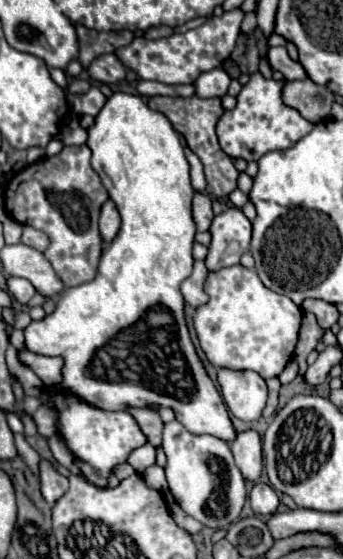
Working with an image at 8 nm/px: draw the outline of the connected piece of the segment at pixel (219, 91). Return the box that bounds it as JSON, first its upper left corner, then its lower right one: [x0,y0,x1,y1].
[194,67,230,97]

